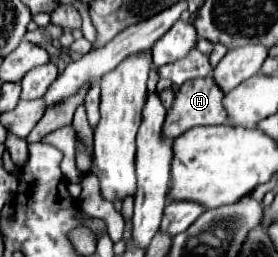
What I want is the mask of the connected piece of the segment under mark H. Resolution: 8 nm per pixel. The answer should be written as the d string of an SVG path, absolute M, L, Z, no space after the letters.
M211 76L199 80L187 80L175 92L175 102L167 110L163 138L177 138L183 132L205 126L223 124L227 114L223 110L223 92L217 88Z

